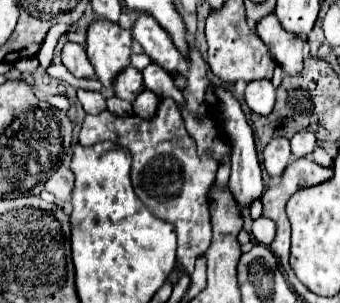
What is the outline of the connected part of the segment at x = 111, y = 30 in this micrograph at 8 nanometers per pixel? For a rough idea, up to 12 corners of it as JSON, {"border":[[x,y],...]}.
{"border":[[92,22],[86,54],[104,88],[130,64],[132,38]]}

